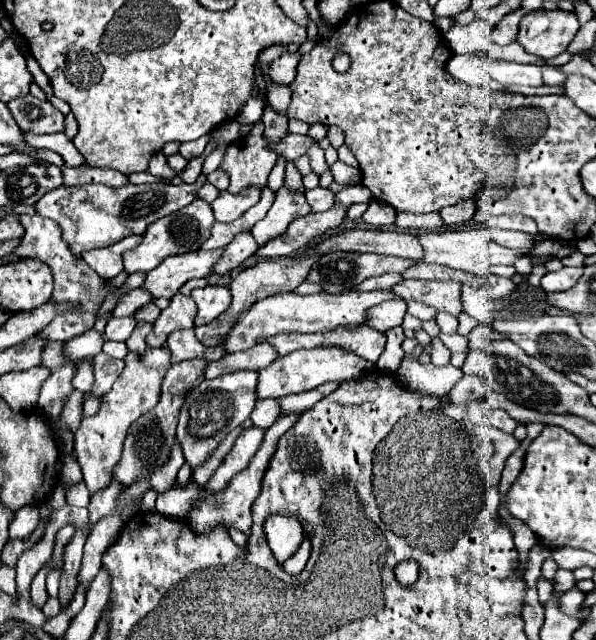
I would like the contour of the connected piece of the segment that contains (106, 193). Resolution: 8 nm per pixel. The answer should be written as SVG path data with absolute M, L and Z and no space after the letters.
M201 174L197 183L179 187L165 185L161 181L147 185L125 185L119 189L111 189L107 185L77 185L69 189L61 185L45 193L45 197L37 201L35 209L39 211L39 215L59 223L59 227L63 229L63 239L67 241L73 255L79 257L83 251L109 247L129 235L143 235L145 229L157 219L193 203L197 199L195 191L203 187L206 180L206 176Z

